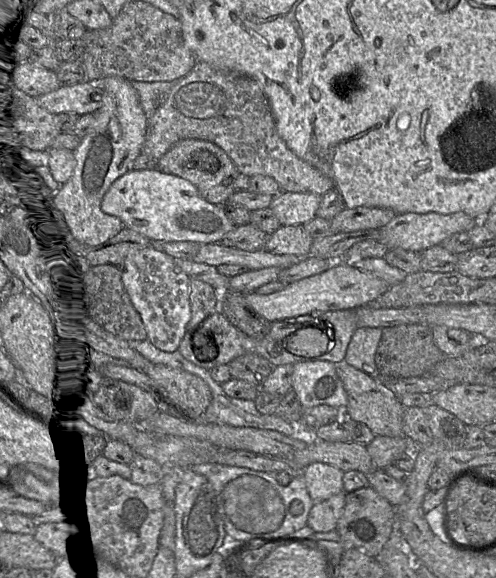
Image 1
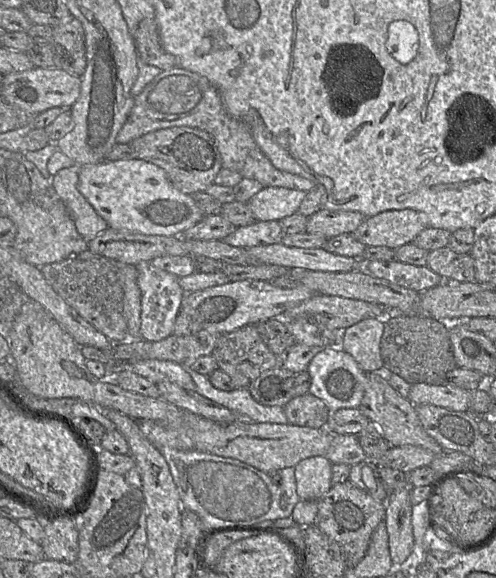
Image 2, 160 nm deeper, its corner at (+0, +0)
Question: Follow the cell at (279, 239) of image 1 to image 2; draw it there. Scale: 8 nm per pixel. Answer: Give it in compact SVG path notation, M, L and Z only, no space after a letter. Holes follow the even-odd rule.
M255 221L248 226L237 227L222 241L235 247L252 248L259 245L281 243L283 236L279 221Z

